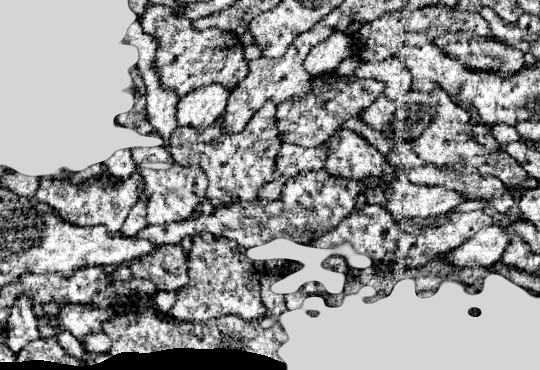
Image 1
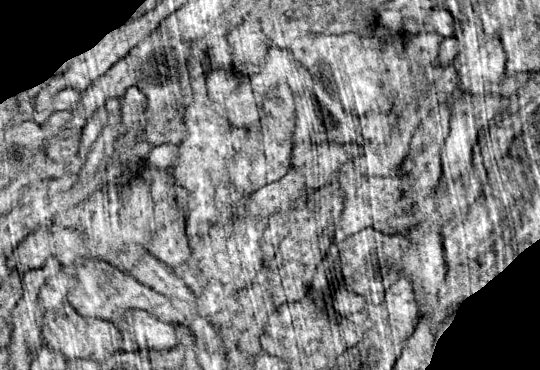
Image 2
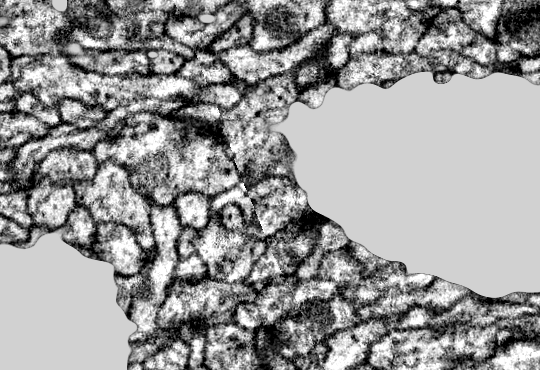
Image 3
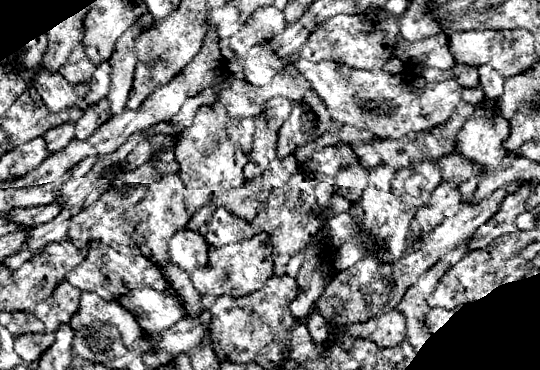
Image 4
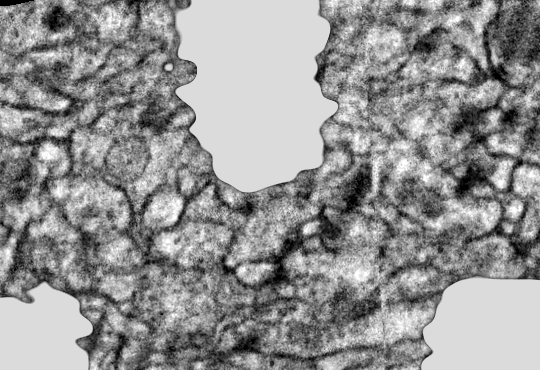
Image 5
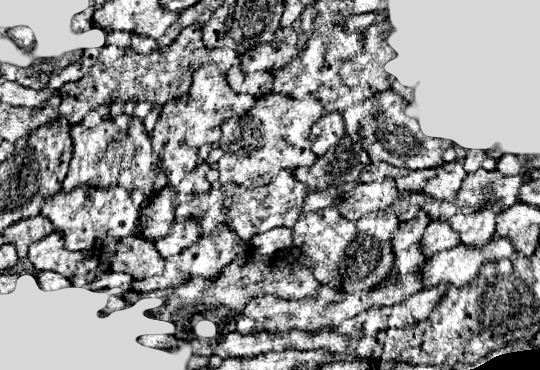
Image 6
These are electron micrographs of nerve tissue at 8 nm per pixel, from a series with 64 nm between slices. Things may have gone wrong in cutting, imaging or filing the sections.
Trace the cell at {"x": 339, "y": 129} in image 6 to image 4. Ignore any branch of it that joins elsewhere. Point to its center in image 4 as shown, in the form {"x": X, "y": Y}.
{"x": 269, "y": 121}

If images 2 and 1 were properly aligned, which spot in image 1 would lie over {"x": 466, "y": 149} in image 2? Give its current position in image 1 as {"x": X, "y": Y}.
{"x": 469, "y": 264}

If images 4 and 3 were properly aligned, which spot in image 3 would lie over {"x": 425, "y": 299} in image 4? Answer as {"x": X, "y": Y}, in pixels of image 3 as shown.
{"x": 353, "y": 350}

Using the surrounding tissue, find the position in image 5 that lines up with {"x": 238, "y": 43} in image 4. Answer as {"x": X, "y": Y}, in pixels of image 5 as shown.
{"x": 344, "y": 65}

